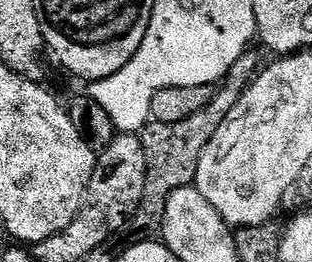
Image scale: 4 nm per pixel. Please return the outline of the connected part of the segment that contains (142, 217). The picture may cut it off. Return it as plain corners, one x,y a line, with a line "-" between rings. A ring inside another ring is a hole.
247,50
232,66
224,83
215,91
212,102
208,102
208,106
196,110
191,116
183,116
181,120
173,120
167,124
151,122
142,129
140,135
146,159
144,198
136,210
134,219
121,233
120,240
123,245
141,244
142,241
151,239
152,234
159,231
168,198
172,198
176,190
193,185
196,170
200,168
200,154
204,154
204,146
212,142
212,134
220,130
232,106
240,102
242,93
254,80
259,68
257,54
254,53
254,50

